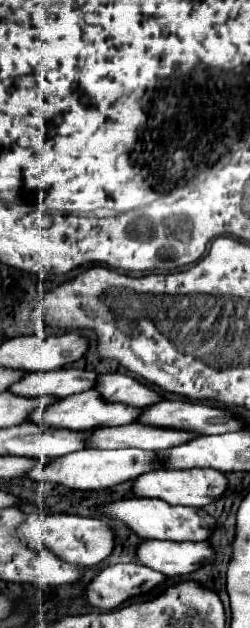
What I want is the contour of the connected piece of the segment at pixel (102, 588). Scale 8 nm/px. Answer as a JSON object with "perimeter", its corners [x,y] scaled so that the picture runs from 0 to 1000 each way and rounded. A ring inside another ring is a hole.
{"perimeter":[[[468,896],[396,909],[340,932],[340,954],[388,970],[436,973],[476,967],[516,951],[556,944],[588,944],[620,932],[636,932],[660,916],[572,903],[556,896]]]}

